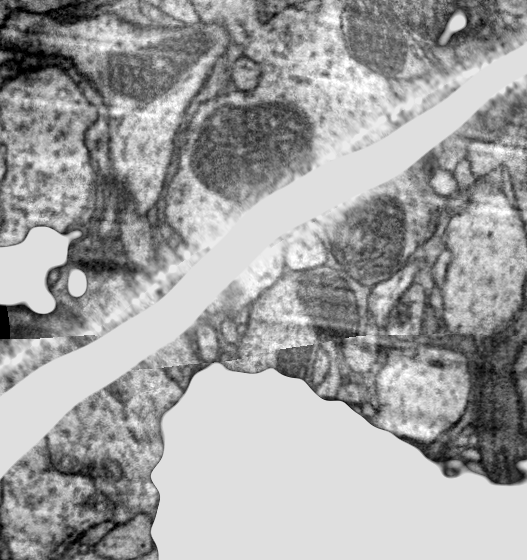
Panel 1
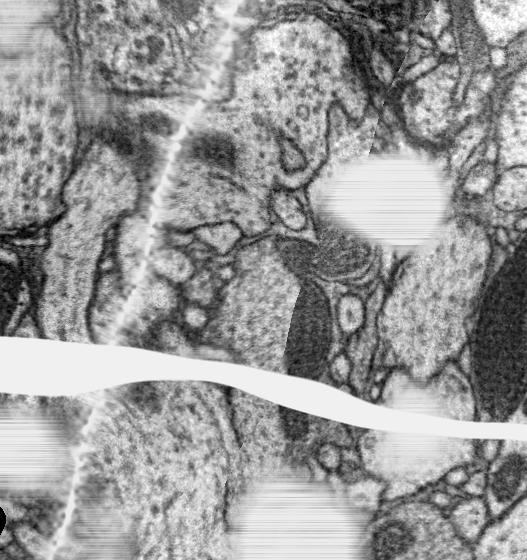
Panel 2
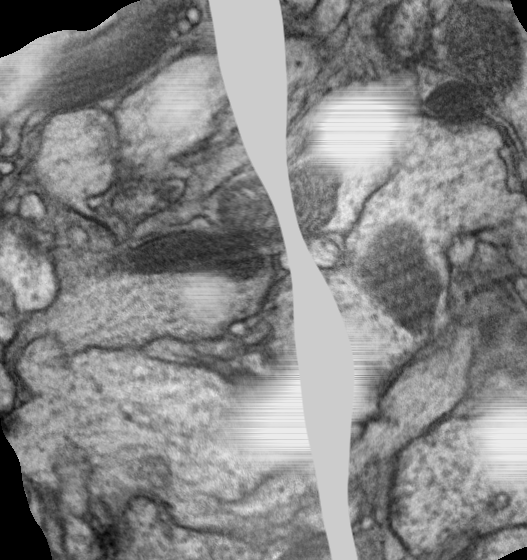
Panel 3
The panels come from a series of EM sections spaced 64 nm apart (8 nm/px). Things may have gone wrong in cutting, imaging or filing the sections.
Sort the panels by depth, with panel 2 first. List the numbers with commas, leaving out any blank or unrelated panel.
2, 3, 1

